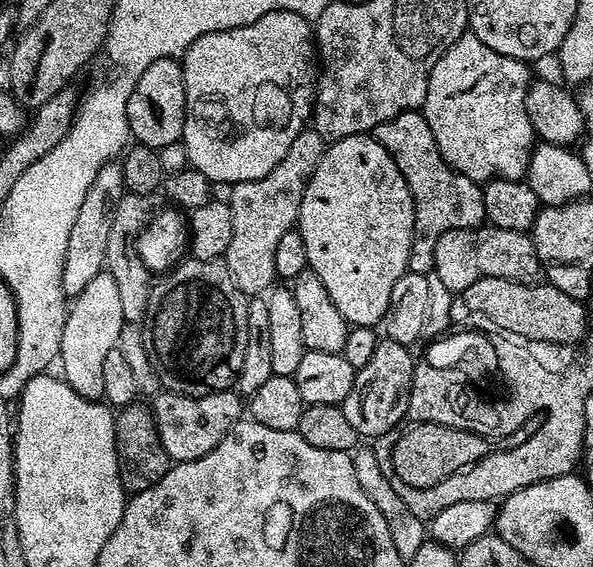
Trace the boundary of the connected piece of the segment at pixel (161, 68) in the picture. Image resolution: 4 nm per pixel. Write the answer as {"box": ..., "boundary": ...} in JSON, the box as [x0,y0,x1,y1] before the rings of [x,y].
{"box":[127,58,186,150],"boundary":[[[175,58],[153,62],[153,66],[149,66],[149,70],[145,70],[141,78],[137,78],[137,86],[133,86],[133,94],[129,94],[127,99],[127,121],[132,137],[140,145],[156,150],[180,143],[186,113],[182,63]]]}

